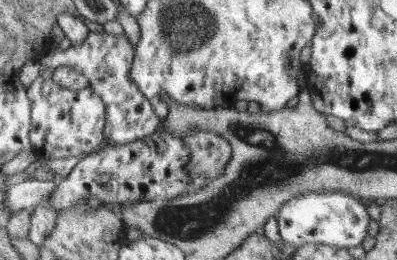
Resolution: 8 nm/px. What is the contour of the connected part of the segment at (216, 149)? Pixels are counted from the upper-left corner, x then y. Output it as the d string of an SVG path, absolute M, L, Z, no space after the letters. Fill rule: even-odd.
M197 131L183 137L183 142L191 148L192 159L187 168L193 177L203 175L211 181L225 174L233 156L233 147L225 135L217 131Z

